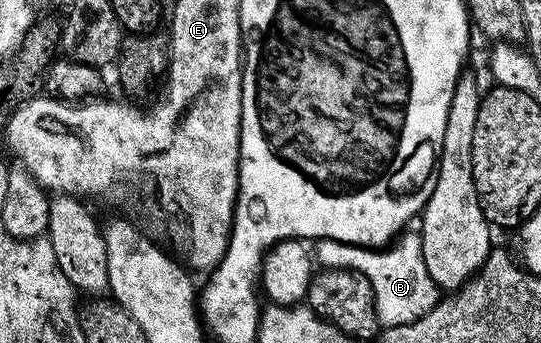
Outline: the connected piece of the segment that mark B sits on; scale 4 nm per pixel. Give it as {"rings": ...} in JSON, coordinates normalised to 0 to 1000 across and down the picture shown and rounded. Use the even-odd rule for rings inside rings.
{"rings":[[[754,685],[736,717],[710,741],[695,723],[665,711],[616,703],[590,691],[577,723],[577,741],[590,778],[597,784],[652,784],[680,805],[689,834],[691,883],[699,942],[704,953],[745,950],[780,927],[813,875],[808,837],[795,828],[787,773],[780,758],[780,700],[774,685]]]}

